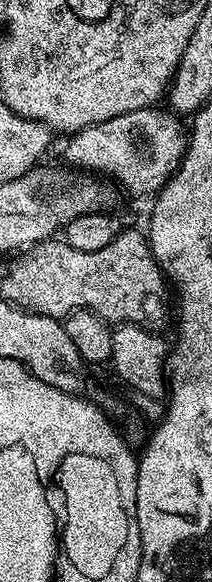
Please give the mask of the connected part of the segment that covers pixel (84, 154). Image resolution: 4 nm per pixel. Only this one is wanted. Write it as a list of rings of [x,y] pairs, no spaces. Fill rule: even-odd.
[[[158,106],[141,108],[135,112],[120,114],[116,118],[108,118],[104,122],[96,122],[84,130],[73,133],[67,139],[70,141],[66,144],[67,161],[65,160],[65,163],[77,166],[90,174],[101,174],[103,177],[111,176],[111,178],[106,178],[111,181],[119,180],[134,196],[148,195],[147,197],[149,197],[151,194],[157,193],[158,189],[163,188],[170,181],[170,177],[177,170],[188,143],[187,125],[185,123],[182,125],[178,121],[181,119],[173,111],[161,112],[160,109],[161,107]]]

